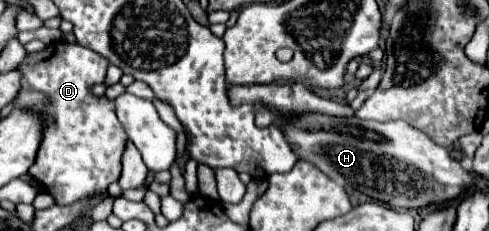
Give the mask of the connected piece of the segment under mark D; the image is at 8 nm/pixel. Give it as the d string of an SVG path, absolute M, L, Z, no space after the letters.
M50 45L48 49L40 53L28 53L18 67L24 73L22 79L22 91L18 93L16 107L30 107L46 113L46 133L42 139L42 145L38 149L38 157L34 165L30 167L30 177L38 179L40 185L56 199L58 205L70 205L74 201L80 201L84 197L90 197L98 191L106 191L112 181L118 181L120 171L122 171L122 153L126 145L126 133L124 127L120 125L116 111L114 111L114 101L106 97L94 97L92 87L102 83L106 77L106 59L92 49L86 49L82 45Z

